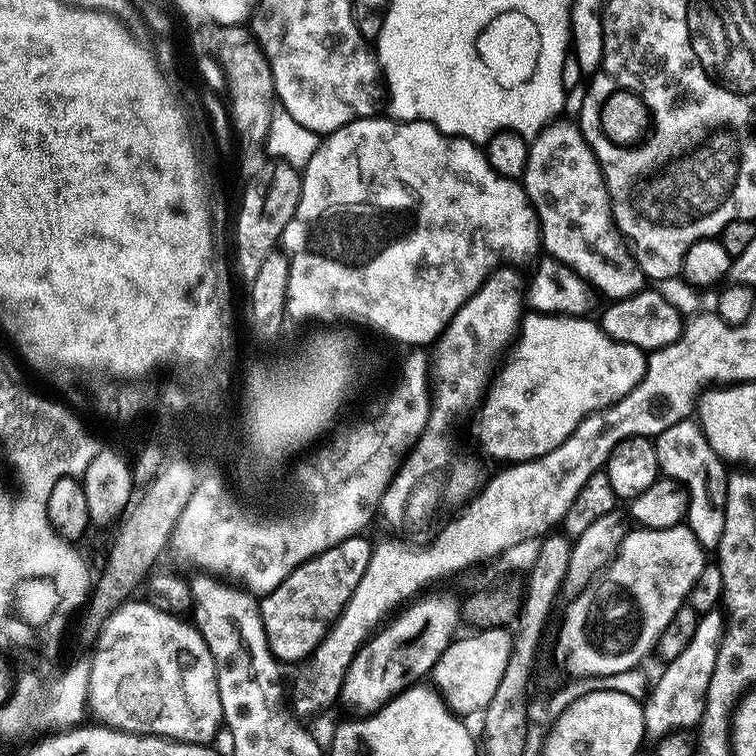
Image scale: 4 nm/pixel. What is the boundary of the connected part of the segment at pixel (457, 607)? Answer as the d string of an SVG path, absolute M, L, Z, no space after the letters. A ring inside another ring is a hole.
M436 592L433 596L428 595L421 595L419 598L413 599L407 606L401 607L398 614L393 615L383 627L373 632L366 643L360 647L354 662L348 667L348 673L344 675L340 691L340 700L348 703L352 708L357 708L355 710L357 713L375 712L400 692L404 692L414 684L421 683L425 679L424 675L427 677L433 671L446 648L457 639L456 627L460 624L460 618L462 622L461 601L456 601L448 592Z

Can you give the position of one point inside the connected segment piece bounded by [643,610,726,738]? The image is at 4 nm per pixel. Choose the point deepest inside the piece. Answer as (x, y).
(676, 703)

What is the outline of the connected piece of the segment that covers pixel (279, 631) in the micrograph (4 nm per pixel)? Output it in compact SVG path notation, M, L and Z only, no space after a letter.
M354 534L322 554L310 558L298 570L294 570L273 592L259 597L262 626L266 630L266 642L277 660L303 662L324 640L340 611L350 602L354 586L362 582L366 566L370 566L373 541L363 540L363 535Z

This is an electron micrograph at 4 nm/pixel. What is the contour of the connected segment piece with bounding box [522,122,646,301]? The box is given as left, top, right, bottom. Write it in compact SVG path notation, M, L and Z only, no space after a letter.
M560 123L549 124L535 140L531 141L526 170L522 177L526 194L534 206L536 217L540 219L540 243L549 257L572 268L595 291L597 288L602 295L608 296L609 301L625 300L627 296L632 296L645 287L644 271L636 265L629 247L622 241L612 223L610 196L606 190L600 163L593 154L592 147L588 145L575 123Z

